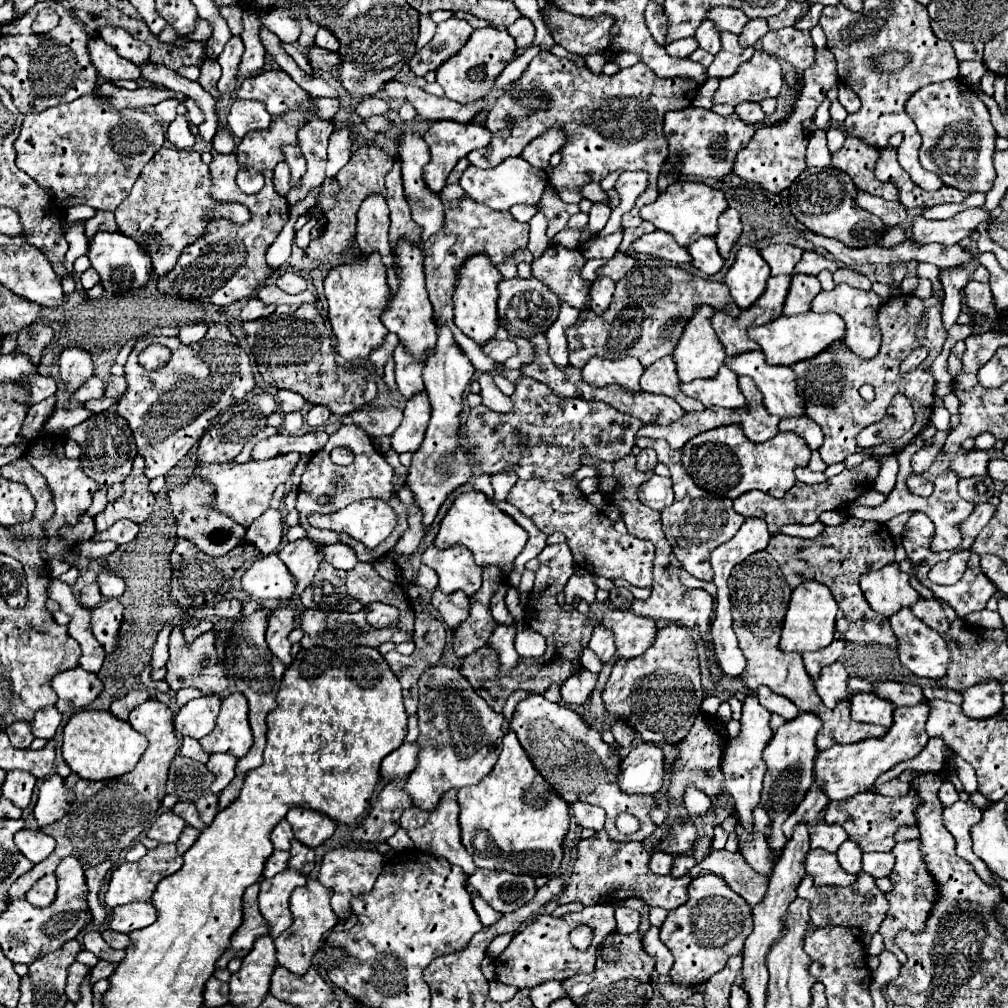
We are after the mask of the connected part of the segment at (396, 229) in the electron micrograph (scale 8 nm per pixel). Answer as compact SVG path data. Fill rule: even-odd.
M394 160L392 170L386 174L386 200L388 200L388 208L390 208L390 218L392 218L392 224L390 224L392 248L402 238L416 244L420 232L416 232L418 224L412 220L408 202L404 198L404 188L402 188L402 180L400 180L400 160Z

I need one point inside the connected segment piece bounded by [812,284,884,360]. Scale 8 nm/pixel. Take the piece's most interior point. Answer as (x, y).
(858, 308)

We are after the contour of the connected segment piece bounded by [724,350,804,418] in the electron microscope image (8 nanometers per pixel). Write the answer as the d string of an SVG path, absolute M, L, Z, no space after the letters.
M742 352L738 356L730 356L724 360L724 364L738 376L750 376L758 390L764 396L764 408L770 414L776 414L780 418L786 416L802 416L804 414L804 402L796 392L796 376L788 366L770 366L764 360L764 352Z

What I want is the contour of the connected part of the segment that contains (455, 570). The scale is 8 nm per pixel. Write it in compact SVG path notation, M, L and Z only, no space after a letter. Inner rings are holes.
M428 546L422 554L422 562L436 570L438 588L442 592L464 590L472 596L482 584L482 568L472 560L472 552L464 546L452 546L440 550L436 546Z

